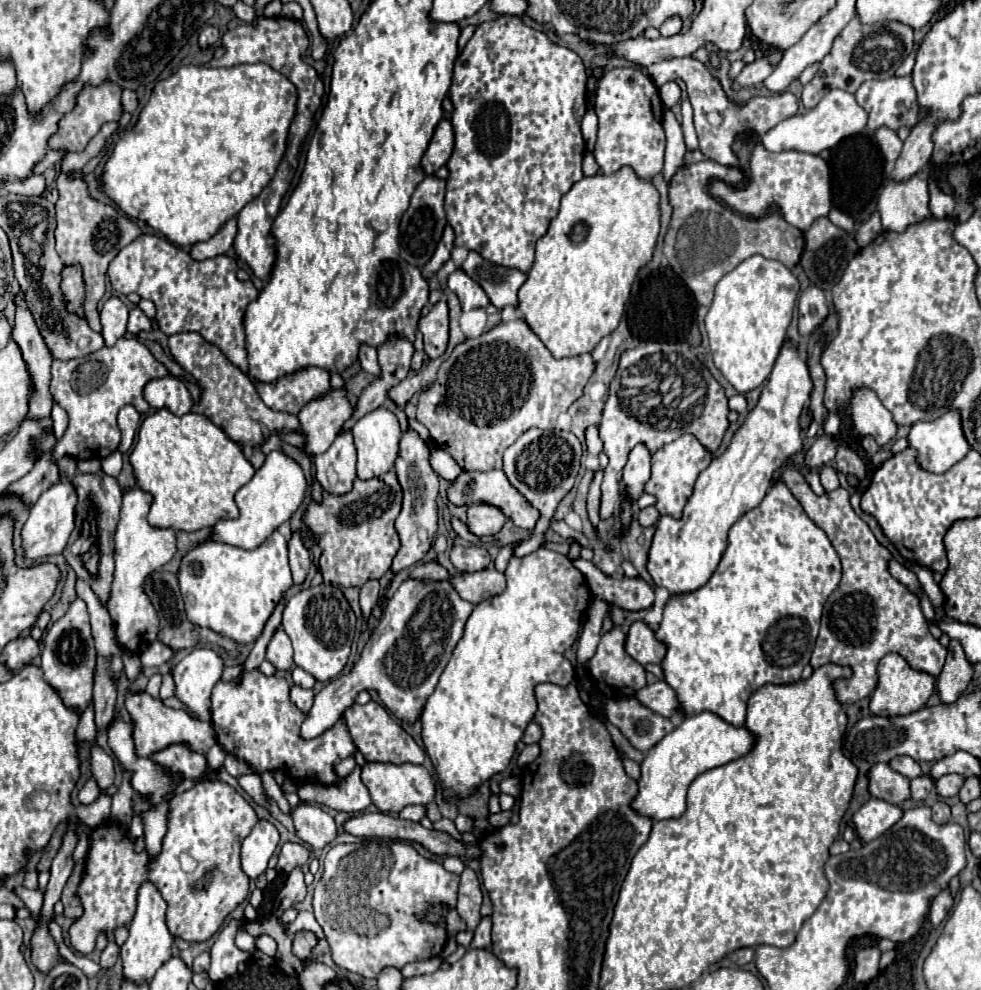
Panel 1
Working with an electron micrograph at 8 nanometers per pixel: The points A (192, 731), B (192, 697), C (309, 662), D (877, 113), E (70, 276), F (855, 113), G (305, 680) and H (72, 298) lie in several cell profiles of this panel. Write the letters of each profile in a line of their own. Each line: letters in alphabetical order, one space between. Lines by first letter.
A
B
C
D
E H
F
G

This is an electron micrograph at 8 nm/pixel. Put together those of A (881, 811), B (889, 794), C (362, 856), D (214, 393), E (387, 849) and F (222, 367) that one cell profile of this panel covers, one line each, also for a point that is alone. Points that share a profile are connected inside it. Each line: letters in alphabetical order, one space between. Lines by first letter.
A
B
C E
D F

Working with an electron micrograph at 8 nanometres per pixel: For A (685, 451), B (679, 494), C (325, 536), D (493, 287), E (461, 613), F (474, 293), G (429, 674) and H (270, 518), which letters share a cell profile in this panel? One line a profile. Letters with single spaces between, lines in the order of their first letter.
A B
C
D
E G
F
H

